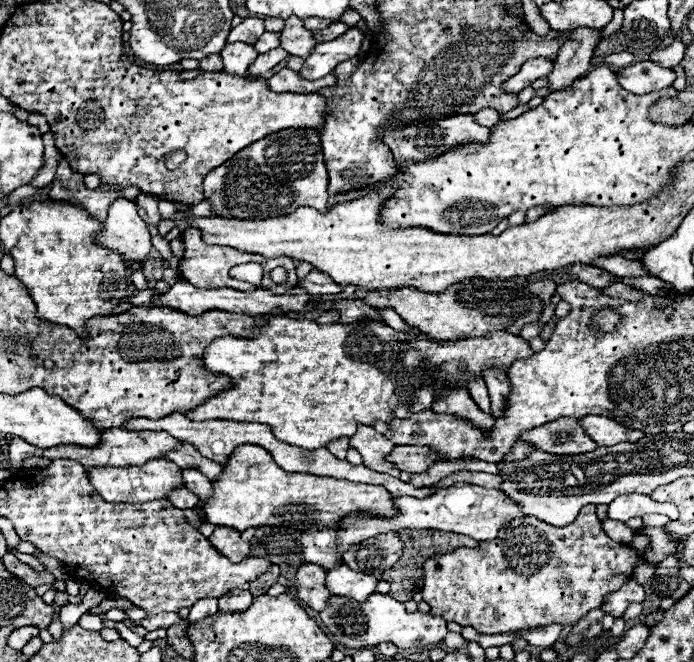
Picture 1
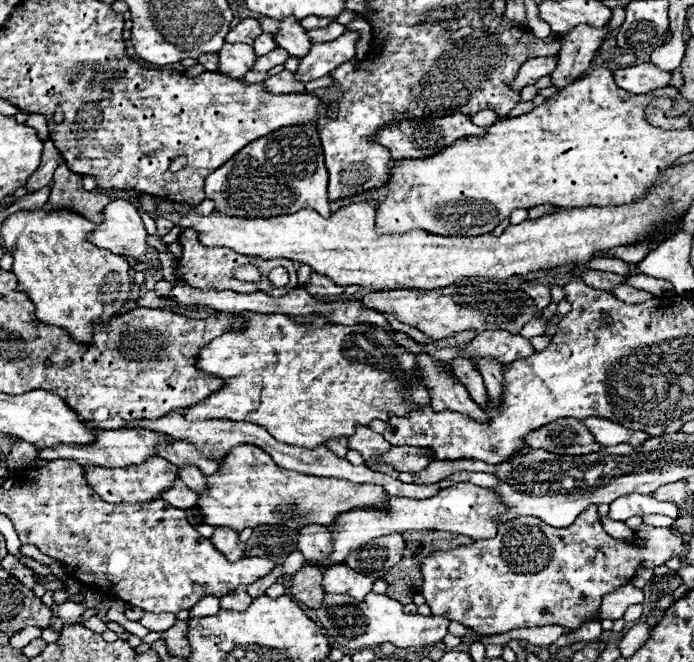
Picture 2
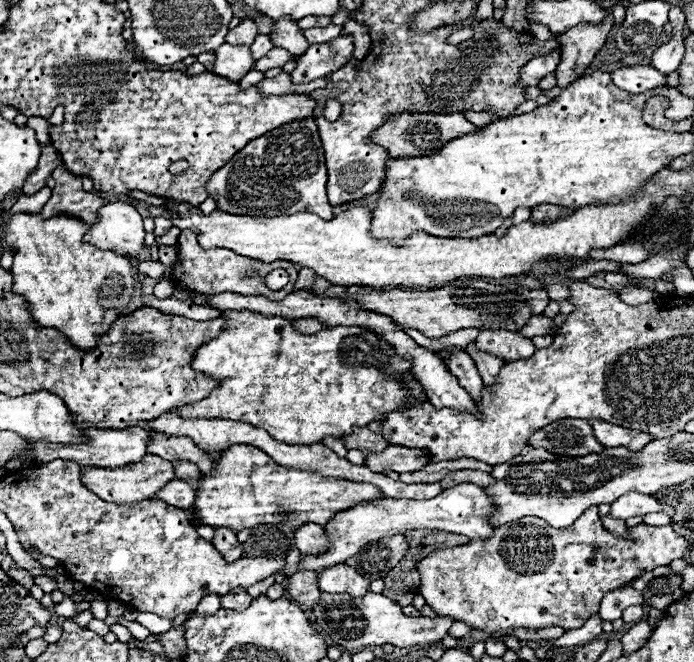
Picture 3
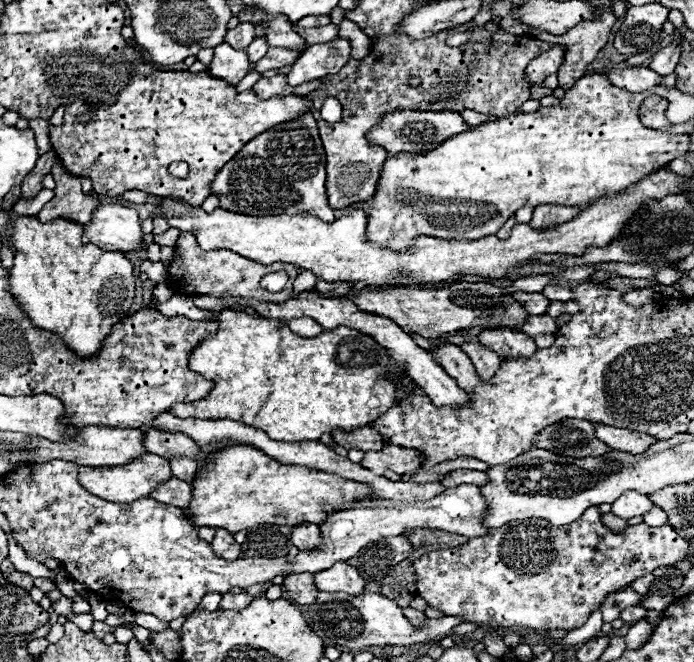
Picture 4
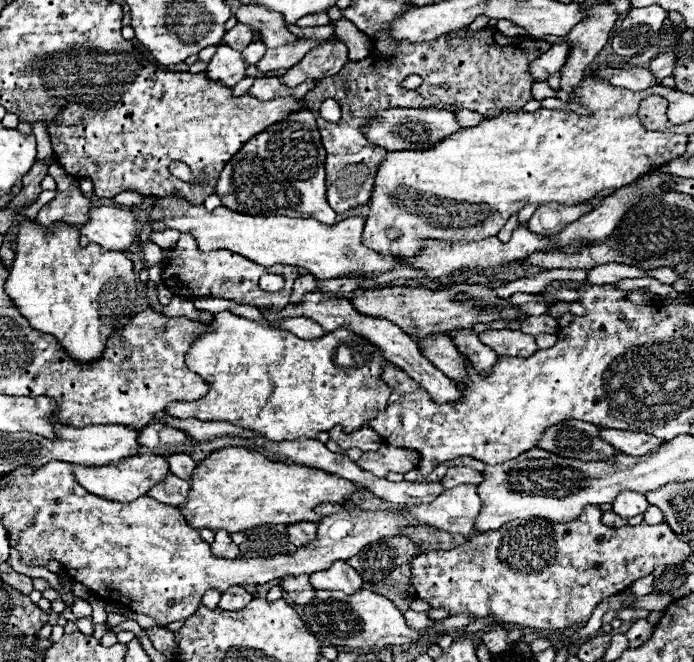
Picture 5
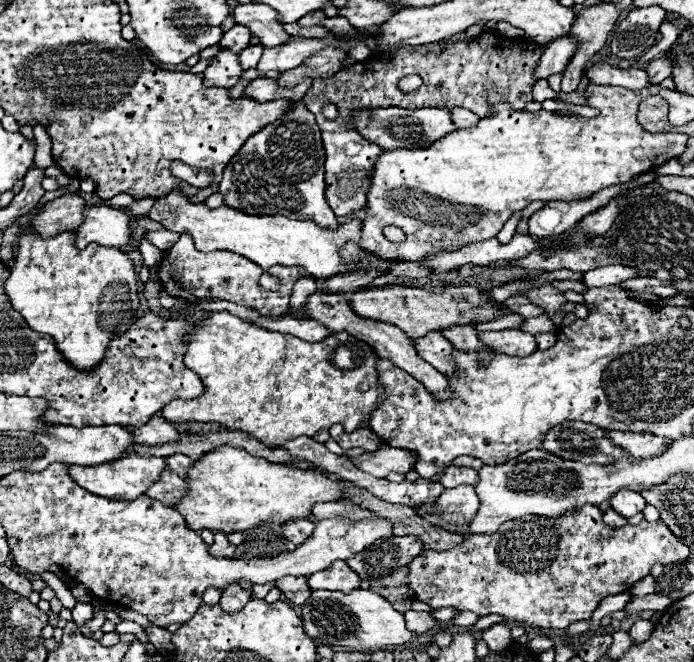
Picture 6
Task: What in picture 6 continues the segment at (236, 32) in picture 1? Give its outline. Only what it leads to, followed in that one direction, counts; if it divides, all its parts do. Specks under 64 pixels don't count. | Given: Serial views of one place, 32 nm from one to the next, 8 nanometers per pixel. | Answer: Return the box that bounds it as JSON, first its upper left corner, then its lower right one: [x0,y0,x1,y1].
[218,24,250,52]

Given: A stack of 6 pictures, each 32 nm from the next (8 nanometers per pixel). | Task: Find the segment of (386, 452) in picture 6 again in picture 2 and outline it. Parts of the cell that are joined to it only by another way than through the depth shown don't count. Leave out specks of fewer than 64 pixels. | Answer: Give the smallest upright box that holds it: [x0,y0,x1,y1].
[380,446,436,472]

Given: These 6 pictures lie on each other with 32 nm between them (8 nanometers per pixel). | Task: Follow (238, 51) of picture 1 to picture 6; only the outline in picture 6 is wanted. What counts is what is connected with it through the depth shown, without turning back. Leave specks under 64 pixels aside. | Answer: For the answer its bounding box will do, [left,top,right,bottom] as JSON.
[204,48,244,88]

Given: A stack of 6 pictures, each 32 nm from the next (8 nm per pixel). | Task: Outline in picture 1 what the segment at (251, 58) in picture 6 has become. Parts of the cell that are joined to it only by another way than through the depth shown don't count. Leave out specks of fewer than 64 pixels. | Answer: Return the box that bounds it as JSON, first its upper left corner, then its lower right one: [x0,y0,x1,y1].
[254,32,280,54]

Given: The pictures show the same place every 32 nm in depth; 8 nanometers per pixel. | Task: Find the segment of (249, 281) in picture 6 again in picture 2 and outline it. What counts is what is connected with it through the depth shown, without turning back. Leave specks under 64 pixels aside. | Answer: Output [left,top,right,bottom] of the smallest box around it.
[176,228,298,294]

